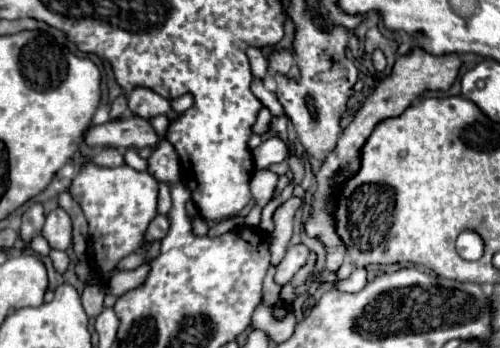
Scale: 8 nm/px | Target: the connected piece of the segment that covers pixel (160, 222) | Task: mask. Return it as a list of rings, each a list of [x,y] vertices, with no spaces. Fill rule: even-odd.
[[[157,216],[155,220],[151,220],[151,224],[149,224],[147,232],[145,232],[145,242],[153,244],[153,242],[161,240],[161,238],[167,234],[167,230],[169,230],[169,220],[167,220],[167,216]]]

